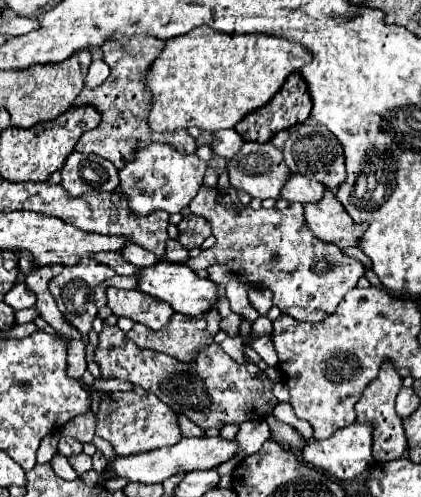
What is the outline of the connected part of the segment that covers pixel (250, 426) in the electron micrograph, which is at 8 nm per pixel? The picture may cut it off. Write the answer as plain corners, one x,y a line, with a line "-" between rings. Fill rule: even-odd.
245,422
243,426
239,426
239,432
235,436
235,442
239,444
239,454
235,454
235,458
247,458
249,454
257,452
263,442
269,438
269,424
267,422

